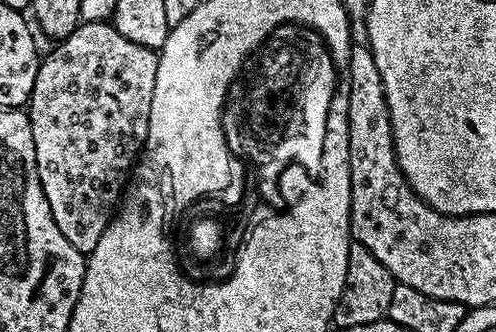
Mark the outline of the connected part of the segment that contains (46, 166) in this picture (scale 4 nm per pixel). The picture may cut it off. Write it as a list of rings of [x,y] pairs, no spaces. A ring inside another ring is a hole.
[[[83,21],[78,24],[76,30],[57,44],[58,47],[50,56],[43,58],[38,65],[38,76],[34,91],[30,95],[28,114],[32,125],[32,141],[36,145],[36,169],[40,177],[40,185],[44,189],[44,197],[52,209],[52,217],[68,237],[68,241],[78,251],[89,253],[96,249],[104,229],[110,224],[110,220],[116,214],[116,208],[124,195],[124,188],[128,183],[128,172],[135,166],[136,160],[142,154],[142,148],[146,146],[148,137],[148,125],[152,113],[152,93],[156,93],[156,69],[158,68],[158,51],[153,47],[136,45],[136,41],[128,41],[124,33],[115,29],[110,21]]]

